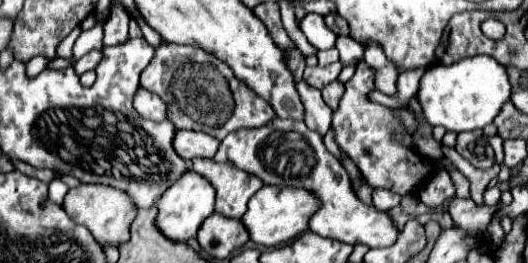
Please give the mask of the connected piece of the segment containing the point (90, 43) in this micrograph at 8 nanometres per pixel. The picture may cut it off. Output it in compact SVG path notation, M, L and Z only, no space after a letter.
M97 24L93 26L91 30L87 32L81 32L81 36L77 38L75 46L73 46L73 58L79 60L83 54L87 54L89 50L95 50L95 48L101 48L101 42L103 42L103 24Z

